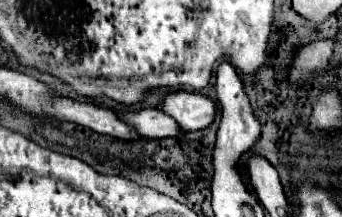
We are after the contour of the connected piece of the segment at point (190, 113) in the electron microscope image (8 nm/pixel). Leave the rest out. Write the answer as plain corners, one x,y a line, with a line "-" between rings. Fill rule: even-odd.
172,90
162,96
160,112
174,116
182,130
202,130
214,120
214,102
196,92

